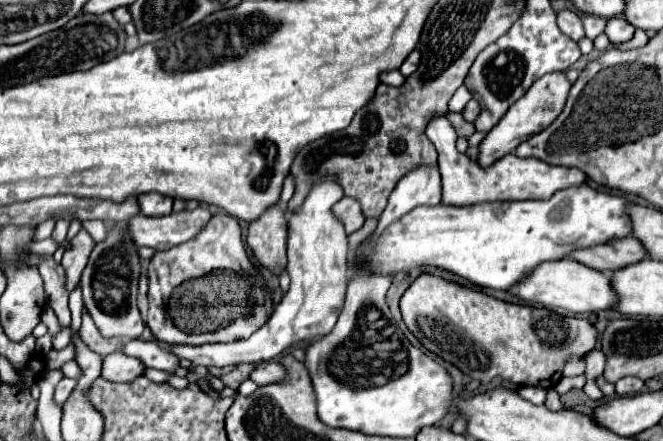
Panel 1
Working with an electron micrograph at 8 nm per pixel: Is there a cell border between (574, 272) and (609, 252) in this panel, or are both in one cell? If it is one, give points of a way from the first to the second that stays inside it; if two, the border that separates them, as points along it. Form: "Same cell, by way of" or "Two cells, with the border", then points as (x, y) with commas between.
Two cells, with the border (566, 257), (575, 260), (575, 262), (580, 262), (593, 270), (610, 275)

